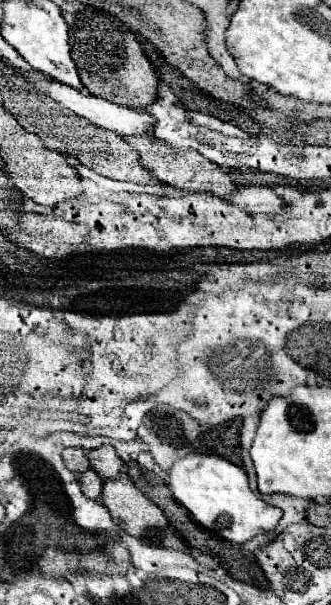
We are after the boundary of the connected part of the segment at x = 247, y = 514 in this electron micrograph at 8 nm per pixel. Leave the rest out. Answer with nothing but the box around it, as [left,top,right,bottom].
[168,453,282,543]

